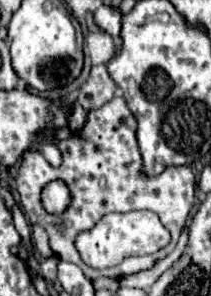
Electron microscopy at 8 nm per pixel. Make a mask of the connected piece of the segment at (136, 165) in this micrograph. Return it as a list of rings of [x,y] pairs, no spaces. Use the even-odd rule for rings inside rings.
[[[117,92],[113,100],[89,112],[87,122],[79,132],[59,142],[59,150],[63,156],[63,162],[59,168],[53,168],[39,152],[25,152],[19,166],[17,192],[19,192],[19,204],[23,206],[25,216],[29,218],[31,224],[41,224],[47,230],[49,246],[53,254],[59,256],[61,260],[77,264],[89,280],[97,280],[101,276],[123,278],[129,274],[137,274],[137,272],[149,270],[157,260],[171,254],[179,240],[179,232],[187,222],[189,210],[193,208],[193,202],[195,202],[195,176],[189,166],[169,166],[165,168],[163,174],[153,178],[147,178],[141,174],[141,154],[139,154],[135,134],[137,134],[137,120],[127,108],[123,94]],[[55,178],[65,180],[73,192],[73,204],[61,216],[49,216],[43,210],[39,200],[41,188]],[[131,210],[155,212],[161,224],[171,232],[171,242],[155,254],[125,258],[121,264],[107,270],[93,270],[85,266],[79,258],[79,252],[73,246],[73,240],[79,232],[73,226],[77,226],[77,222],[85,222],[85,218],[101,218],[109,212],[131,212]]]

